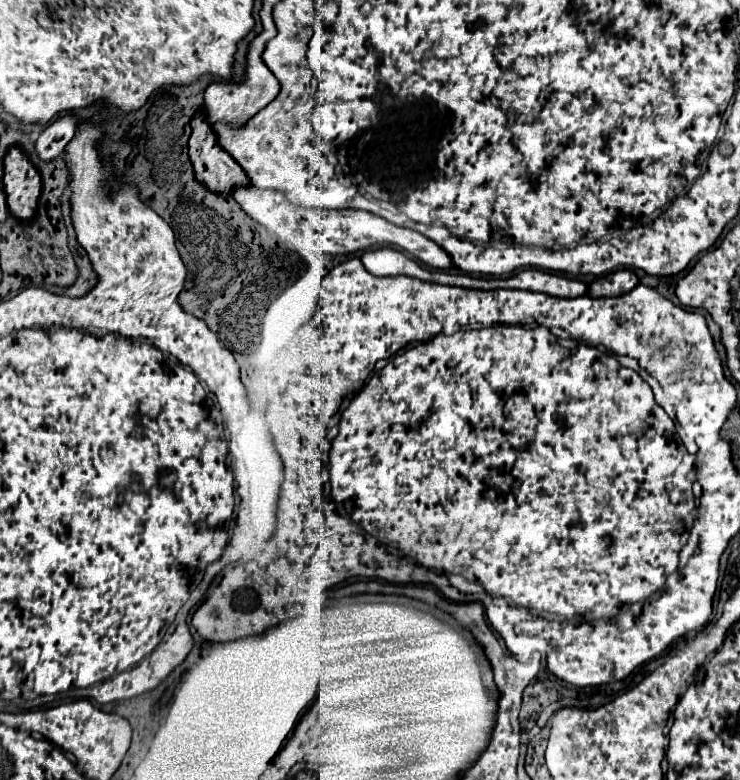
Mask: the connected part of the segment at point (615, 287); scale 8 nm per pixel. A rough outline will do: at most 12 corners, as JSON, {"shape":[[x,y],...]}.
{"shape":[[615,270],[589,286],[591,298],[615,298],[631,292],[639,278]]}

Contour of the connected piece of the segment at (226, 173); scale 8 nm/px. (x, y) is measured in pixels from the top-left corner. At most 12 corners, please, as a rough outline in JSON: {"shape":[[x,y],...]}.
{"shape":[[203,112],[191,120],[195,180],[231,196],[251,186],[243,168],[215,142]]}

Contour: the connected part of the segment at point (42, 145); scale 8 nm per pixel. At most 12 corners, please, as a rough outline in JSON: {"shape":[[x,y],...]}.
{"shape":[[75,118],[47,126],[35,142],[37,156],[53,162],[75,136]]}

